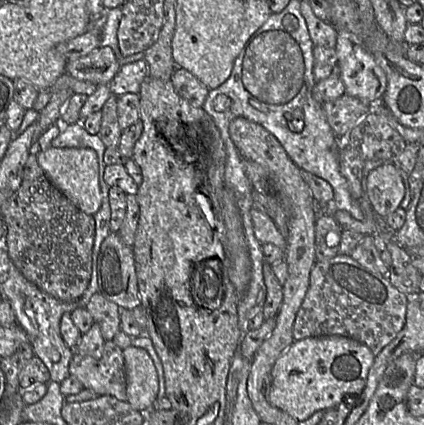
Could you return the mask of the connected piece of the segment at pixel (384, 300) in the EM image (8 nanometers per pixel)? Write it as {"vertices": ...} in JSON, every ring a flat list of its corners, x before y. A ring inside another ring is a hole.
{"vertices":[[337,255,314,264,310,273,308,291,294,320,293,338,299,341,316,336,345,336,365,344,374,356,377,356,403,328,407,304,407,295,397,290,383,275,362,266,350,255]]}

